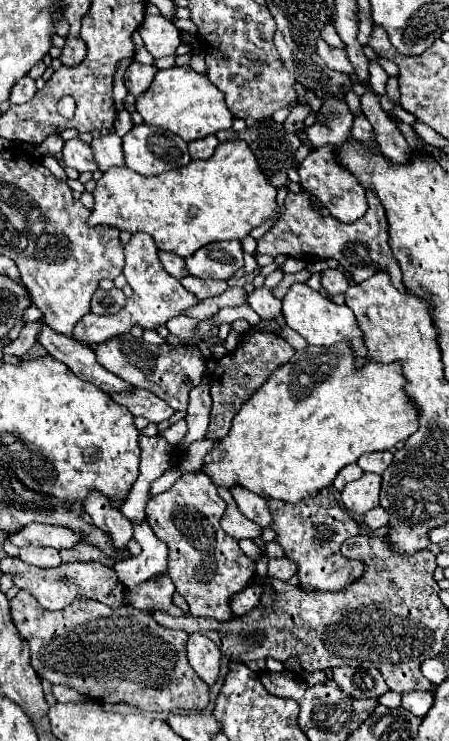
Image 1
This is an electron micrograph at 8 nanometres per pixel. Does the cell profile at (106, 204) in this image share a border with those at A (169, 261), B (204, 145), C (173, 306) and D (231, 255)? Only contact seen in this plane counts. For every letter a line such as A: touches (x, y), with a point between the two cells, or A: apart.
A: touches (172, 251)
B: touches (210, 156)
C: touches (148, 234)
D: touches (212, 242)

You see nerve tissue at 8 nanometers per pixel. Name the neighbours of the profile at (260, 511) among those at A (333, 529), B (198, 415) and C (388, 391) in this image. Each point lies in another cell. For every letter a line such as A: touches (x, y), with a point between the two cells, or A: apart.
A: touches (269, 511)
B: apart
C: touches (248, 489)

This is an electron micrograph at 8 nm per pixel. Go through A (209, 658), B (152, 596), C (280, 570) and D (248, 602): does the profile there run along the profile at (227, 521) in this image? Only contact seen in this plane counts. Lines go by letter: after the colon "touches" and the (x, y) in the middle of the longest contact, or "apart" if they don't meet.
A: apart
B: apart
C: apart
D: apart

